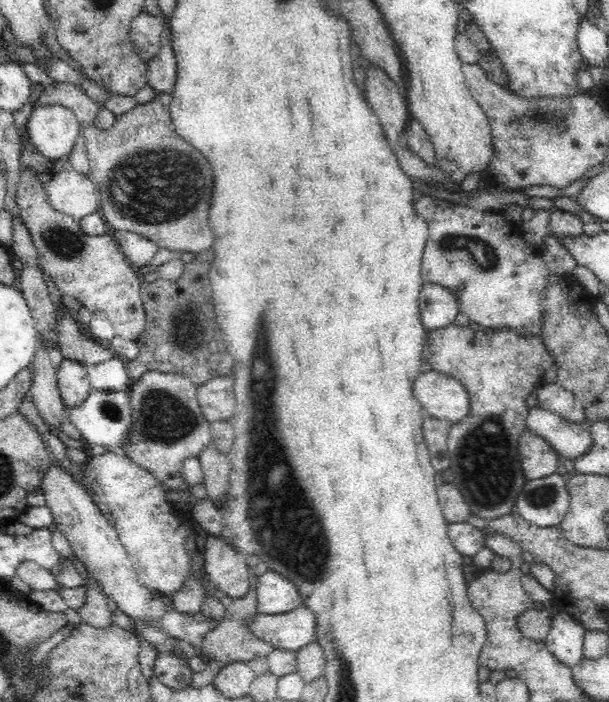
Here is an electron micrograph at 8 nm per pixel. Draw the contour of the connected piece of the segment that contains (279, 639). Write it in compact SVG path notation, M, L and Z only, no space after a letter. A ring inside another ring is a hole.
M300 606L288 614L258 614L248 620L250 630L274 650L300 652L316 640L316 614Z

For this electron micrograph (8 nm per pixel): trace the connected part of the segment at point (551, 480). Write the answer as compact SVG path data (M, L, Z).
M552 474L538 480L528 480L516 496L516 512L536 528L560 526L570 510L568 478Z

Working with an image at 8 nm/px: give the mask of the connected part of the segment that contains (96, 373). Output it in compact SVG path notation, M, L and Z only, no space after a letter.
M110 358L102 364L88 366L90 384L94 390L102 392L130 392L132 376L128 374L128 362Z

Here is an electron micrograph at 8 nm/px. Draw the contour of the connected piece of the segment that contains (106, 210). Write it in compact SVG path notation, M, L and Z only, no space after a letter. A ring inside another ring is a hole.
M70 84L48 86L46 94L40 96L32 108L54 104L70 108L84 124L86 152L90 160L88 178L100 188L102 220L112 234L138 234L152 240L160 250L174 254L186 252L200 256L214 246L208 218L212 170L204 156L178 136L170 116L172 94L158 94L148 104L138 104L132 112L116 118L108 130L96 128L96 114L100 108ZM162 180L168 180L168 186L164 186ZM150 188L160 188L162 192L146 192Z

